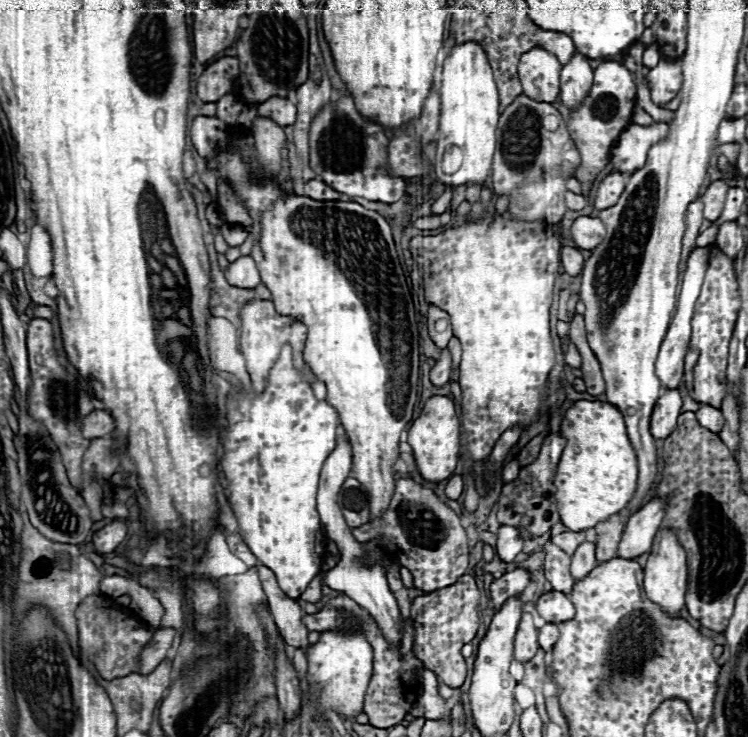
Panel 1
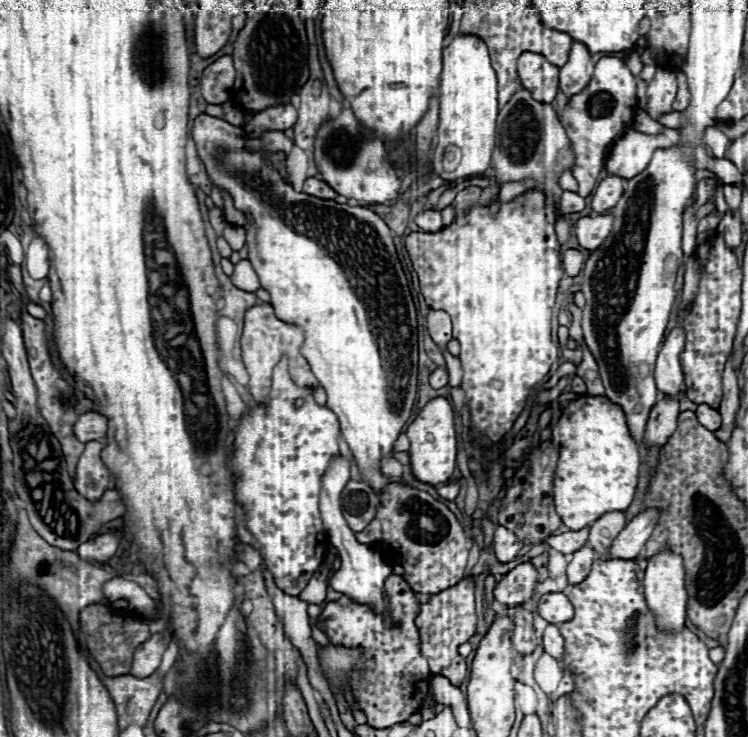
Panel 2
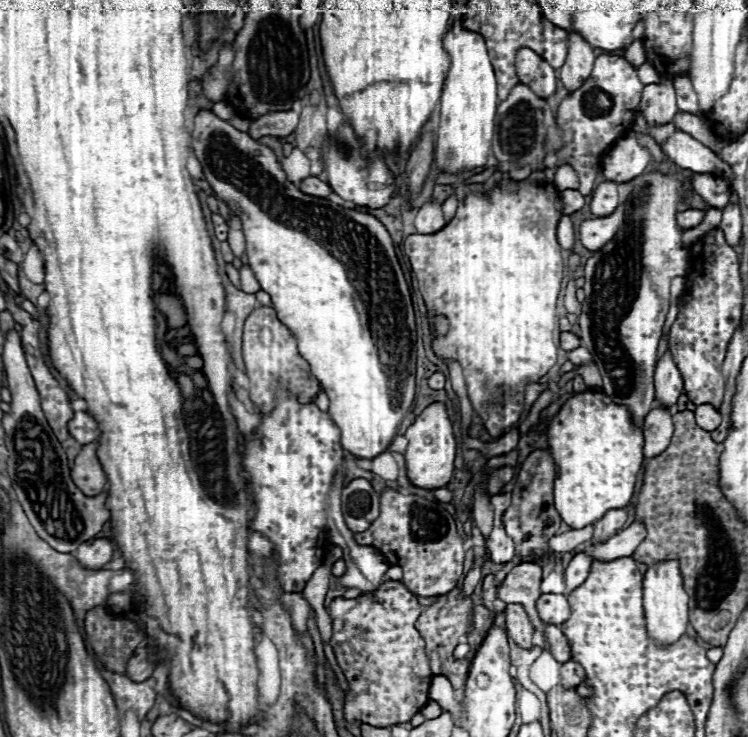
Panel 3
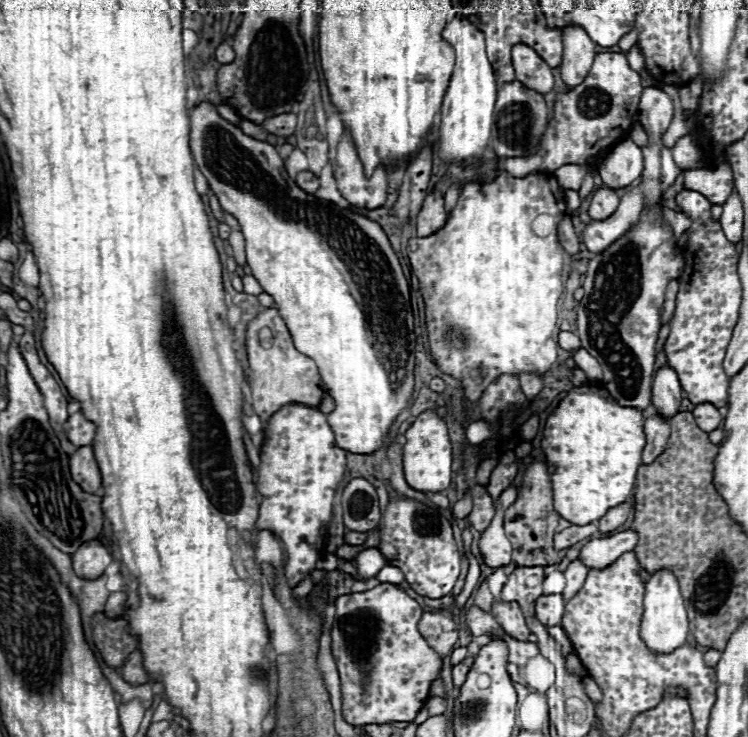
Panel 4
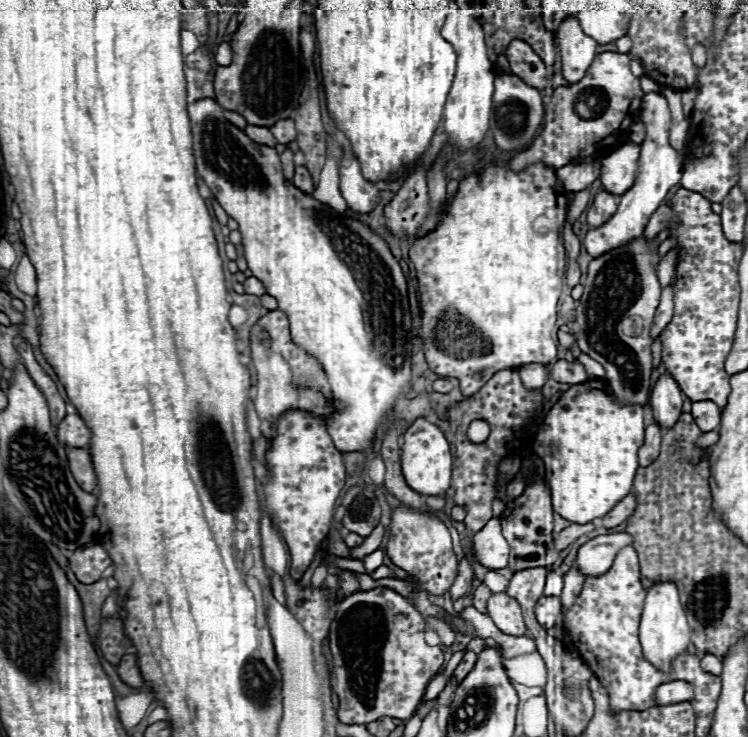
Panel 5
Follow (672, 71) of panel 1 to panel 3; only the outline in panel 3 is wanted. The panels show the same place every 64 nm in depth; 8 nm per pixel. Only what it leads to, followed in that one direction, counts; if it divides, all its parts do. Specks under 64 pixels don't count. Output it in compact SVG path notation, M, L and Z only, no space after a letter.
M660 80L658 84L644 86L640 112L650 126L664 126L672 122L678 114L672 80Z

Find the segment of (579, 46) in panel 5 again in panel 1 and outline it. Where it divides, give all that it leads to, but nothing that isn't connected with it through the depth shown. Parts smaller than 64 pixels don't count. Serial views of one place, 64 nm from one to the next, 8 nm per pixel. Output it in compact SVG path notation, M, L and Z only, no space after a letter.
M574 52L570 62L562 66L560 72L560 98L568 108L576 108L592 86L594 70L588 64L588 58L580 52Z

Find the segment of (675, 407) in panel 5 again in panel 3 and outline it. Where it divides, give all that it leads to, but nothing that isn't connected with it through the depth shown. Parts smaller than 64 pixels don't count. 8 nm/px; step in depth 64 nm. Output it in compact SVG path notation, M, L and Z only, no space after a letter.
M666 350L662 360L656 366L656 374L654 374L654 390L656 390L656 402L660 406L666 408L674 408L684 386L682 386L682 376L670 356L670 352Z

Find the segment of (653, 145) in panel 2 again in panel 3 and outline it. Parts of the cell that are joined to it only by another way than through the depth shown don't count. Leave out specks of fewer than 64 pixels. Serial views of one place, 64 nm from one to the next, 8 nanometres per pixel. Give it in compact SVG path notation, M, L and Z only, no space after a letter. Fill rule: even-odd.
M634 132L618 140L602 160L602 174L610 182L630 182L646 170L650 162L648 148L636 142ZM676 132L662 150L676 162L676 166L692 170L692 172L712 172L724 176L728 182L732 182L732 168L720 160L708 146L694 140L686 132Z

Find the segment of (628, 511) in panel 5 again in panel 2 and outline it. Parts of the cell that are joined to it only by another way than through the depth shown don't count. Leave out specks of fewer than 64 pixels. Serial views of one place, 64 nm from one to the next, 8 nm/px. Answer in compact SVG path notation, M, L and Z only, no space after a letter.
M608 512L608 514L604 514L598 522L594 522L590 526L590 546L592 546L592 550L600 558L606 558L612 540L618 536L618 532L624 526L626 526L624 512Z

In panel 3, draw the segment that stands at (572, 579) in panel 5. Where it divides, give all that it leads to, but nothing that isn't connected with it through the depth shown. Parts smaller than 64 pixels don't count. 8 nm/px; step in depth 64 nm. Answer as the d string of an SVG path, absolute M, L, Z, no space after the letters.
M584 552L576 554L572 558L572 562L568 564L566 572L564 572L564 578L566 578L566 590L572 592L576 590L586 578L588 578L588 572L590 572L590 564L592 564L592 558Z

